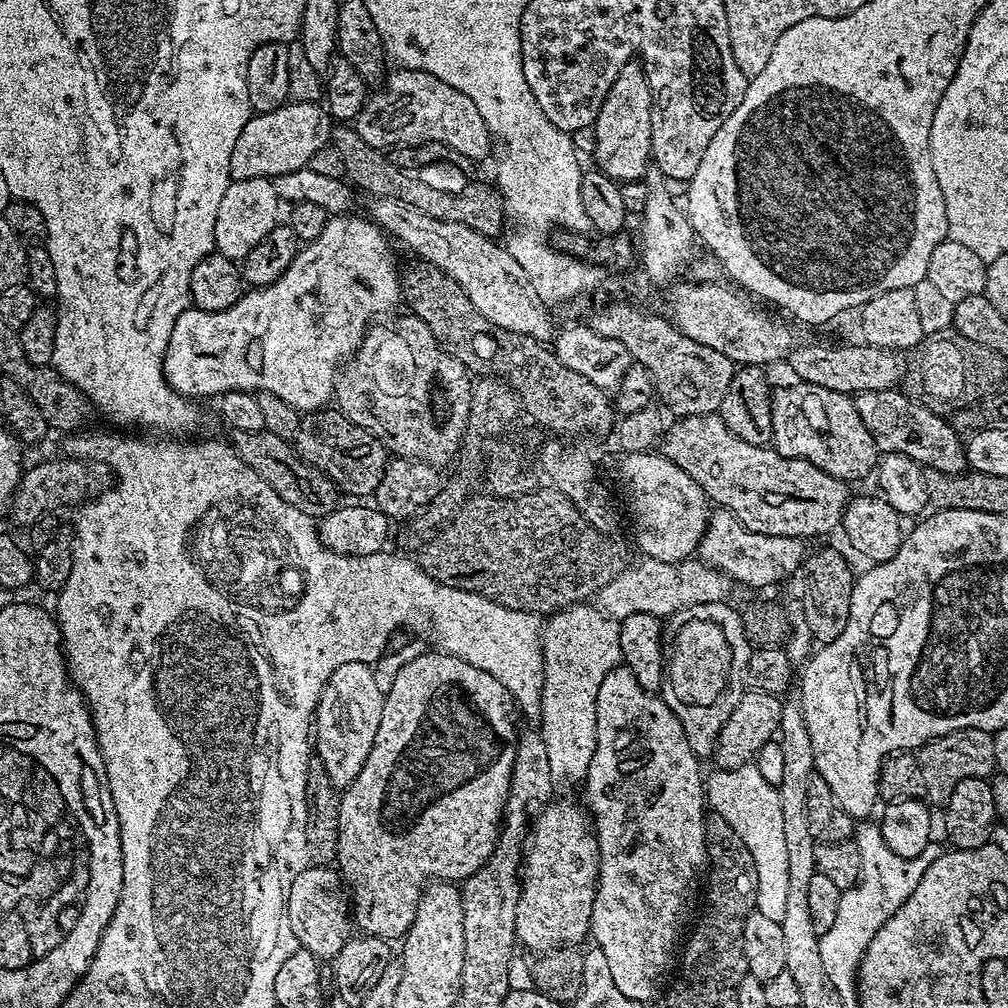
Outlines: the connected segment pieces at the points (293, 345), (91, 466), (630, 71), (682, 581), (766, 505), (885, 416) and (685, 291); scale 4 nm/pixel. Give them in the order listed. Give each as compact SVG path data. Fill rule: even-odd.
M365 218L360 223L360 236L324 236L320 234L318 238L305 243L294 258L294 262L290 262L286 274L282 274L282 278L278 278L278 282L265 288L252 288L245 291L241 299L229 309L222 310L220 313L206 313L193 306L188 307L180 315L178 322L174 322L174 330L170 332L170 342L166 346L163 370L164 379L168 381L169 388L185 398L196 398L192 396L219 398L225 392L250 392L253 394L269 392L282 398L282 402L286 402L301 414L315 412L325 407L333 399L337 372L340 371L348 357L358 350L358 346L364 340L364 333L368 331L373 321L383 317L380 316L383 312L388 312L396 303L398 305L401 303L402 276L399 271L396 273L396 260L392 257L391 246L393 247L384 229L379 224L373 224L371 219Z
M62 456L56 460L42 462L30 470L23 471L20 484L12 497L10 517L12 516L21 528L27 528L38 518L57 513L63 505L78 506L96 499L109 491L115 480L110 468L96 461L87 462L76 457Z
M631 62L622 66L621 73L618 74L618 78L610 86L605 101L602 102L602 106L600 107L600 113L594 125L594 133L596 132L595 167L617 182L643 181L645 179L645 172L653 163L652 124L653 100L648 73L644 71L643 63Z
M644 558L641 561L641 564L633 563L625 568L618 578L614 578L614 582L602 586L602 590L594 597L600 611L617 622L625 620L630 614L654 614L667 618L683 608L699 610L705 604L723 604L733 599L731 596L738 587L737 581L727 573L699 558L674 562Z
M718 414L711 416L682 416L677 424L667 425L659 451L663 457L678 465L701 486L713 505L728 509L743 521L745 527L758 534L771 536L828 536L839 529L850 499L849 485L831 477L810 461L783 457L772 446L759 448L742 442L722 422Z
M866 390L855 393L854 399L858 414L881 453L906 455L924 468L942 470L946 474L958 474L969 467L961 433L954 431L945 417L931 412L903 391Z
M677 283L670 292L670 319L679 332L686 334L686 338L702 346L710 346L710 350L718 350L718 354L726 354L726 358L730 358L737 366L769 366L768 364L776 364L779 360L787 361L791 357L798 339L796 340L791 326L787 324L789 321L783 315L771 316L767 307L761 306L751 295L735 287L732 289L724 284L682 283Z

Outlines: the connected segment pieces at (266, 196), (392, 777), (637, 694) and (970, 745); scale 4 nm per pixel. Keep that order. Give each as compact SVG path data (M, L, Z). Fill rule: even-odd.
M256 177L229 181L224 187L215 219L215 251L232 261L243 261L246 254L258 246L258 243L262 242L270 230L280 222L280 208L282 202L273 188L271 179Z
M439 650L413 655L394 678L390 690L384 693L382 722L378 722L378 734L374 734L374 746L366 758L366 766L358 770L358 778L350 782L340 793L338 814L338 854L334 864L350 893L350 912L354 924L365 936L377 936L389 942L399 941L410 930L418 902L430 882L463 882L476 873L496 849L500 826L504 818L504 807L508 804L508 791L512 785L513 764L517 756L519 731L512 729L518 711L514 696L494 675L470 662Z
M613 668L602 682L596 699L594 758L582 781L583 799L587 811L594 817L598 847L598 883L592 903L590 936L596 939L593 940L595 947L606 954L606 962L610 962L614 986L618 986L626 998L641 1002L655 1001L661 995L664 975L672 959L675 956L677 959L678 945L693 919L696 891L701 891L702 877L710 860L705 828L706 780L700 777L701 761L686 738L679 715L675 711L672 713L673 705L660 698L642 690L638 678L634 678L628 668ZM620 788L636 788L632 792L636 809L629 814L628 820L616 824L620 816Z
M963 728L934 738L919 749L918 759L926 781L926 800L932 806L947 806L950 794L954 794L954 786L958 786L958 782L963 782L965 778L991 777L998 768L993 733L977 728Z

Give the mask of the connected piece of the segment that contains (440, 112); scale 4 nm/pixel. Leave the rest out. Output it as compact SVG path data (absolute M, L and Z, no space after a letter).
M397 67L395 71L387 73L383 85L377 87L369 95L367 102L355 118L356 133L363 140L370 142L370 146L381 150L414 148L417 144L438 142L442 146L450 146L454 150L458 150L472 162L482 159L487 154L488 144L490 145L488 127L482 114L478 114L478 106L474 106L474 102L470 102L470 98L466 98L466 94L462 94L462 90L458 90L454 86L446 86L446 82L442 82L439 76L429 72L419 72L413 68L401 67Z

